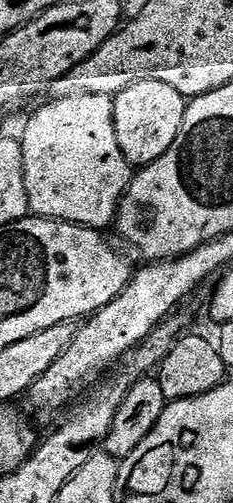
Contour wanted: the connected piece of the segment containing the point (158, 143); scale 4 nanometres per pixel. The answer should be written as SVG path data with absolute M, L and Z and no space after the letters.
M159 80L136 82L113 98L115 136L130 166L149 166L175 144L175 136L179 136L179 128L183 128L186 105L187 99L182 94Z

